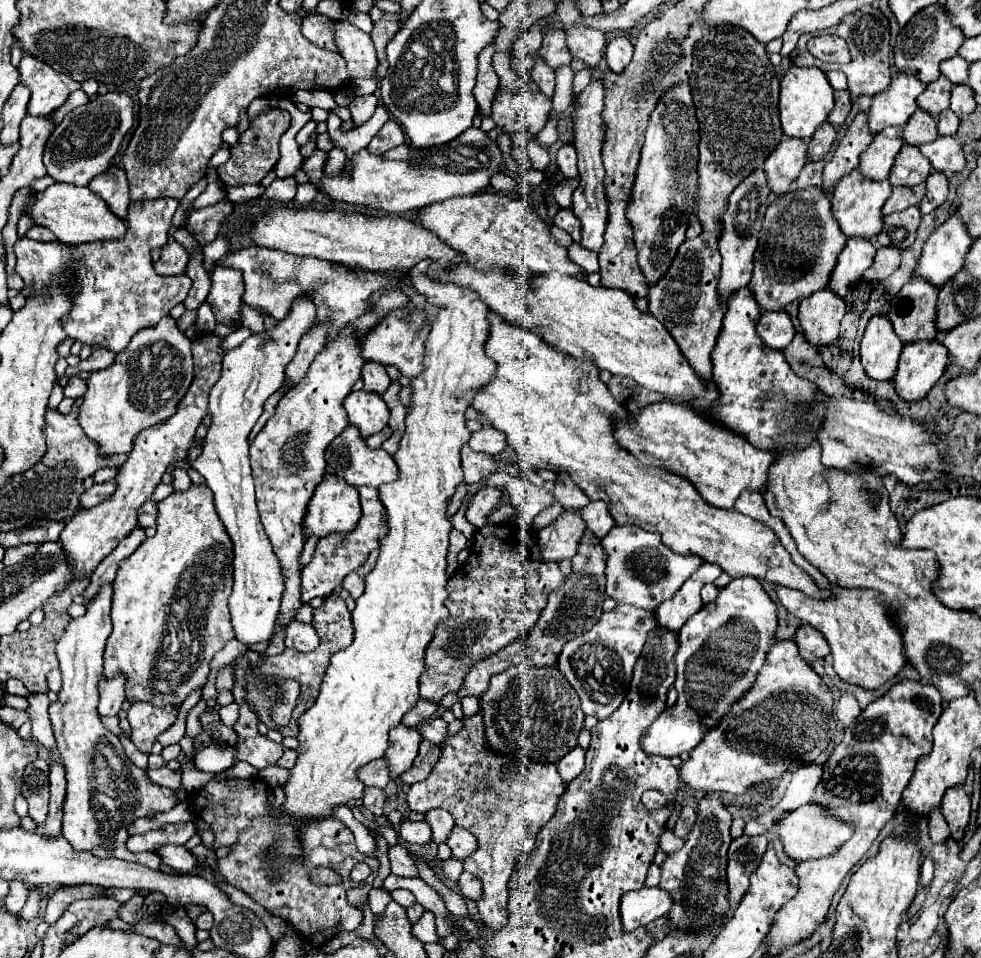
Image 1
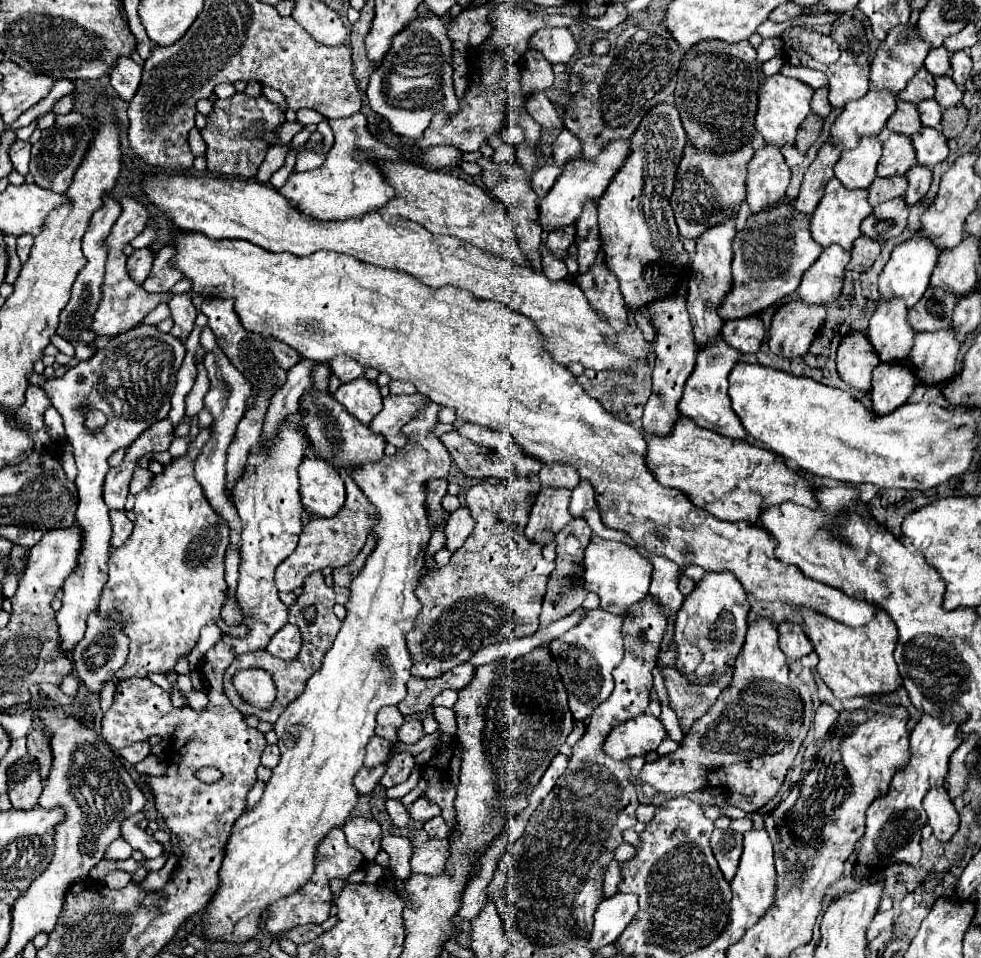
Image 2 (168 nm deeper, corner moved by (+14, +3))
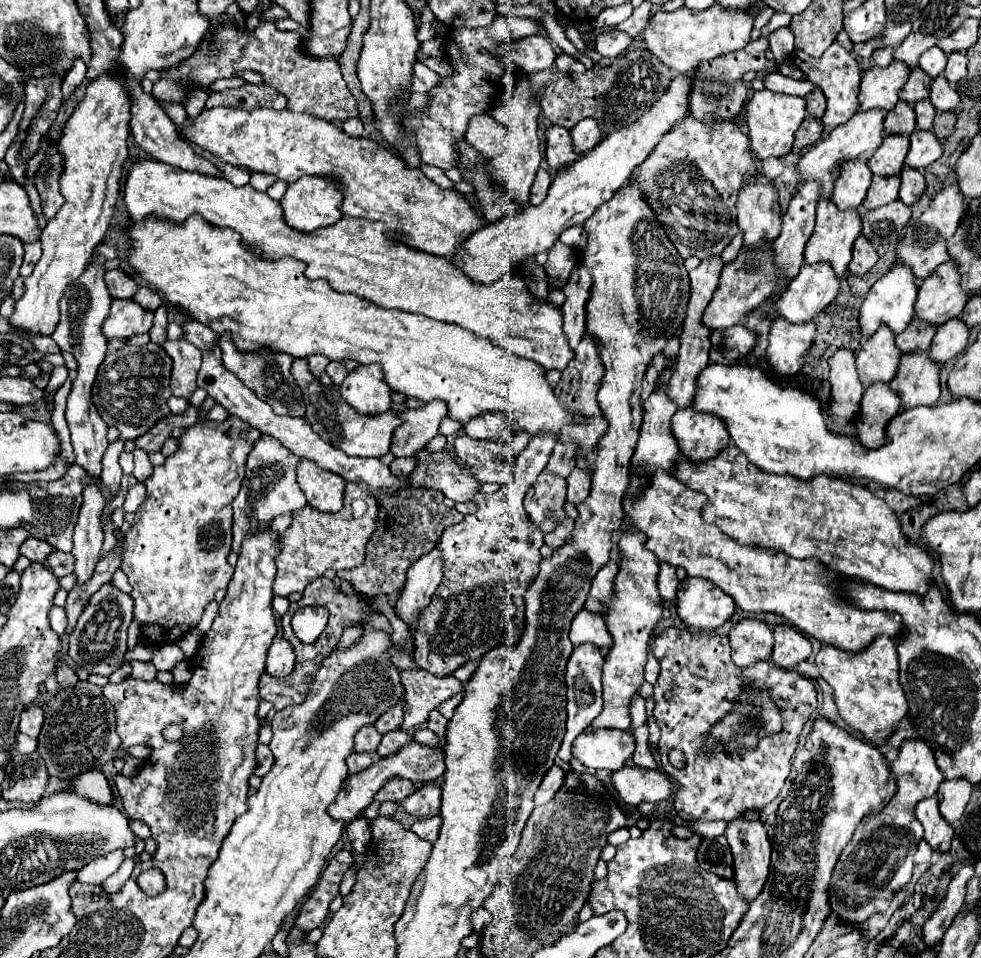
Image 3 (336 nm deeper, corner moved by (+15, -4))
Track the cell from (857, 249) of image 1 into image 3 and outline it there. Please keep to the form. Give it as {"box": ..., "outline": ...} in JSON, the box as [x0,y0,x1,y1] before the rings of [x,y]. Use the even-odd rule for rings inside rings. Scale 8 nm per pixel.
{"box":[778,263,840,323],"outline":[[[816,263],[802,265],[800,273],[788,283],[784,295],[778,297],[778,315],[792,323],[808,323],[838,295],[840,279],[836,277],[832,265]]]}

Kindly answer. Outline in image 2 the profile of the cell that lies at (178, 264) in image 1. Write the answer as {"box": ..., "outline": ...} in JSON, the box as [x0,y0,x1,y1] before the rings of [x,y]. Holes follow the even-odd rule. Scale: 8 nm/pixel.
{"box":[127,248,153,284],"outline":[[[143,248],[143,250],[135,250],[129,258],[127,258],[127,270],[129,270],[129,276],[137,282],[137,284],[143,284],[145,278],[149,276],[151,272],[151,266],[153,266],[153,252]]]}

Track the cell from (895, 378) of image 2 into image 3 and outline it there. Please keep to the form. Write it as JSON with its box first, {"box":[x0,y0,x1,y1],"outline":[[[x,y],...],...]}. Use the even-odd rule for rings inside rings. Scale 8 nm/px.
{"box":[858,383,900,447],"outline":[[[872,383],[858,413],[858,439],[866,447],[880,447],[888,421],[900,411],[900,397],[888,389],[888,383]]]}

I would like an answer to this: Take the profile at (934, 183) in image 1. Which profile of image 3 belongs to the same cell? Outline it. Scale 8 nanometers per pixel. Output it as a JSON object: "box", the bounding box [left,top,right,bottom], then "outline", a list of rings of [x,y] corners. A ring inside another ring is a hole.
{"box":[900,167,926,205],"outline":[[[904,167],[902,173],[900,173],[900,179],[902,179],[902,187],[900,187],[900,199],[902,203],[906,205],[914,205],[924,189],[926,189],[926,181],[924,181],[924,175],[912,167]]]}

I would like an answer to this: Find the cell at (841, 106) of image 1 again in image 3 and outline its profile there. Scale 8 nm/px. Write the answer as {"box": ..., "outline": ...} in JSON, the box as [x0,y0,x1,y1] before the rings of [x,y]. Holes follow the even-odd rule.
{"box":[806,89,826,119],"outline":[[[814,89],[812,93],[808,93],[806,95],[806,103],[808,103],[808,113],[812,115],[812,117],[816,117],[816,119],[820,119],[822,115],[824,115],[824,111],[826,111],[826,97],[824,97],[824,93],[822,93],[822,89]]]}

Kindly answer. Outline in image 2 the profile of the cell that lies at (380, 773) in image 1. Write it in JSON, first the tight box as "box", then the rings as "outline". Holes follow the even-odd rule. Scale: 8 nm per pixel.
{"box":[365,736,391,766],"outline":[[[373,736],[367,744],[367,754],[365,754],[365,766],[377,766],[381,762],[387,760],[387,754],[389,754],[389,748],[391,744],[385,742],[385,738],[381,736]]]}

